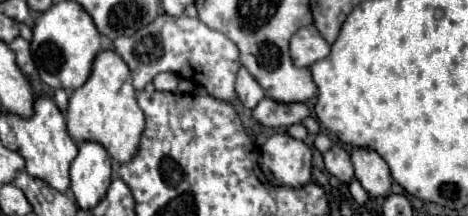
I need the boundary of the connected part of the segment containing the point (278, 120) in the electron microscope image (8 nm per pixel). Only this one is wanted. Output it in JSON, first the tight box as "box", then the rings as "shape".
{"box":[253,98,311,128],"shape":[[[263,98],[255,108],[253,108],[253,118],[269,128],[279,128],[279,126],[293,126],[301,120],[305,120],[311,114],[307,104],[283,104],[275,102],[271,98]]]}

